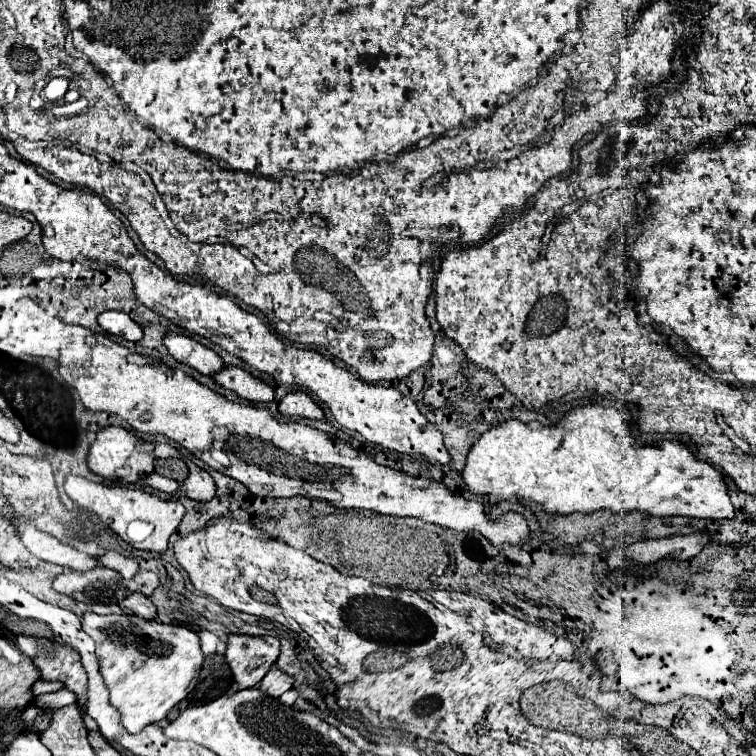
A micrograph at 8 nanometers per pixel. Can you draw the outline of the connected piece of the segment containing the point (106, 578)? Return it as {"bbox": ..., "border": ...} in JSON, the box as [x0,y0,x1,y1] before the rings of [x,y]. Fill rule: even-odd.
{"bbox":[54,566,126,604],"border":[[[96,566],[86,572],[62,572],[54,580],[54,590],[68,594],[80,602],[96,604],[118,604],[126,596],[122,576],[116,574],[116,570],[104,566]]]}

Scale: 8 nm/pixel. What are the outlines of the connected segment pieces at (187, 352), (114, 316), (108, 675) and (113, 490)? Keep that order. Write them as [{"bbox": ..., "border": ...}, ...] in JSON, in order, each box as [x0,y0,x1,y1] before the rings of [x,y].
[{"bbox":[164,332,224,376],"border":[[[176,332],[164,334],[164,346],[178,362],[188,364],[190,368],[198,370],[200,374],[212,376],[212,374],[216,374],[216,370],[220,370],[224,366],[222,358],[214,350],[206,348],[198,340],[184,336],[184,334],[176,334]]]},{"bbox":[98,310,142,342],"border":[[[108,310],[102,312],[98,316],[98,324],[114,336],[122,336],[130,342],[138,342],[142,338],[142,328],[126,314],[126,312],[116,312],[116,310]]]},{"bbox":[82,612,204,734],"border":[[[86,612],[82,616],[82,630],[96,642],[100,674],[110,690],[110,704],[120,710],[122,724],[132,734],[162,720],[198,682],[204,654],[198,632],[188,626],[162,624],[126,614],[100,616]]]},{"bbox":[64,474,184,552],"border":[[[70,474],[66,476],[64,488],[78,506],[98,514],[98,518],[108,528],[116,530],[116,534],[122,540],[126,540],[130,546],[138,550],[164,552],[168,546],[168,538],[178,528],[184,516],[184,506],[178,500],[162,500],[156,494],[150,494],[146,490],[136,490],[124,484],[102,484],[102,482],[92,482],[84,476]]]}]

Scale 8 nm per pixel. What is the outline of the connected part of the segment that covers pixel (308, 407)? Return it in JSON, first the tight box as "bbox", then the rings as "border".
{"bbox":[278,392,324,418],"border":[[[288,392],[278,402],[278,410],[284,416],[304,416],[304,418],[324,418],[322,408],[306,392]]]}

